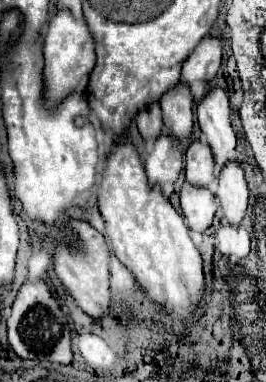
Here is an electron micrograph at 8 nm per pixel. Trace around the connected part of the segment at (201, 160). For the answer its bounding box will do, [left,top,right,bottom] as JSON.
[185,141,215,185]

